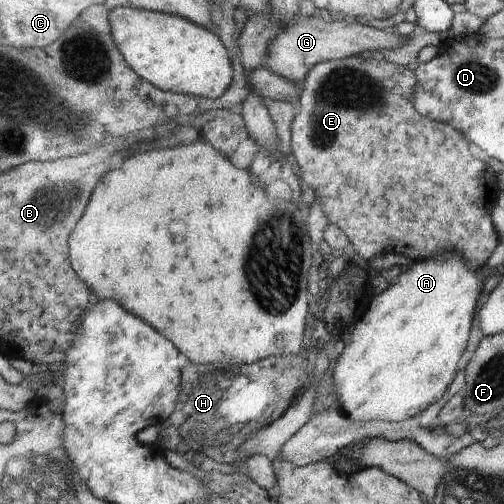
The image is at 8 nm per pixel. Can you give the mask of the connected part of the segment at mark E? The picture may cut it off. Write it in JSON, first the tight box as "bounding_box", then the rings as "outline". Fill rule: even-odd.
{"bounding_box":[290,56,500,272],"outline":[[[350,56],[319,62],[315,66],[311,66],[304,76],[302,84],[302,91],[298,99],[299,112],[293,117],[290,124],[290,152],[299,165],[299,176],[311,190],[314,190],[315,198],[319,198],[321,212],[325,214],[329,223],[343,231],[348,242],[351,242],[354,253],[364,260],[371,260],[373,256],[381,256],[381,254],[397,254],[419,262],[420,260],[429,260],[433,256],[439,256],[443,252],[455,252],[463,258],[463,262],[469,270],[481,272],[487,258],[498,243],[498,236],[490,220],[491,208],[493,208],[496,196],[500,191],[497,182],[495,182],[495,173],[488,164],[477,160],[469,153],[467,146],[470,142],[467,142],[463,134],[455,132],[447,124],[429,120],[415,110],[413,104],[414,71],[393,64],[393,62],[387,62],[385,59],[371,57],[364,60],[360,56]]]}

